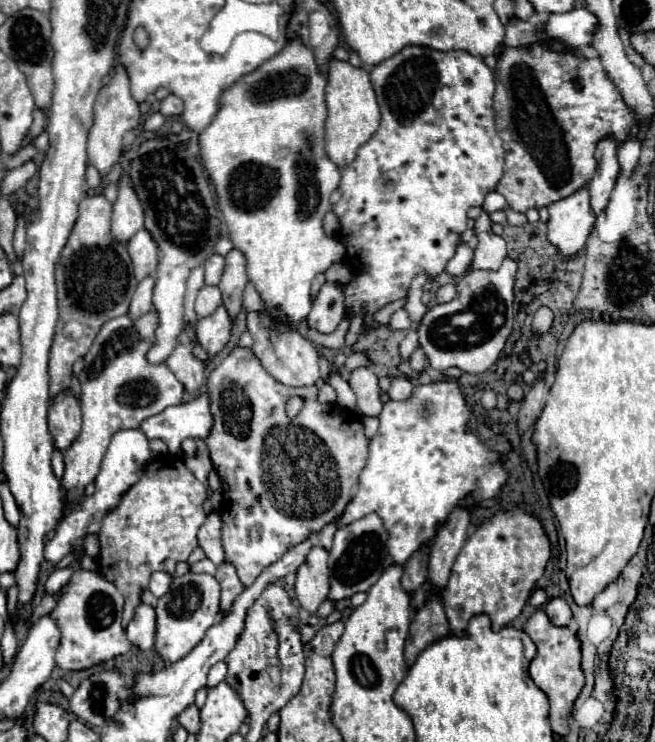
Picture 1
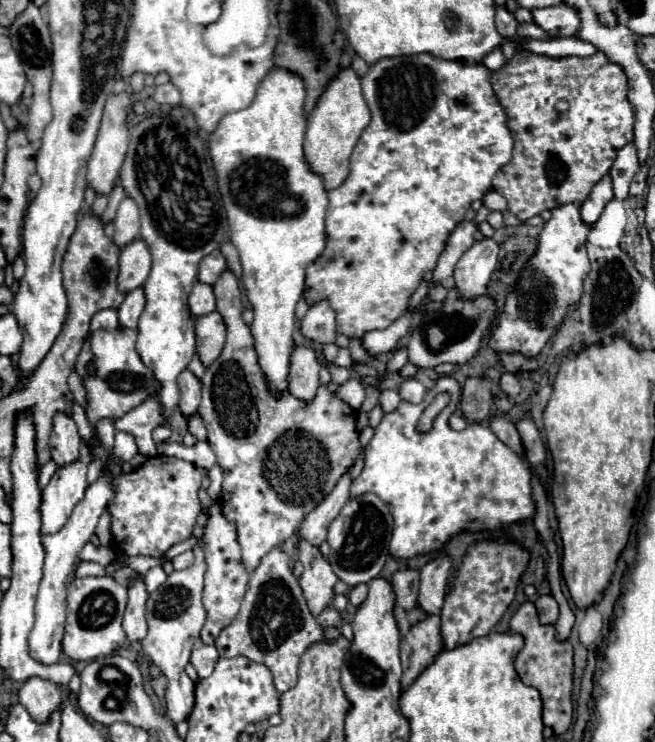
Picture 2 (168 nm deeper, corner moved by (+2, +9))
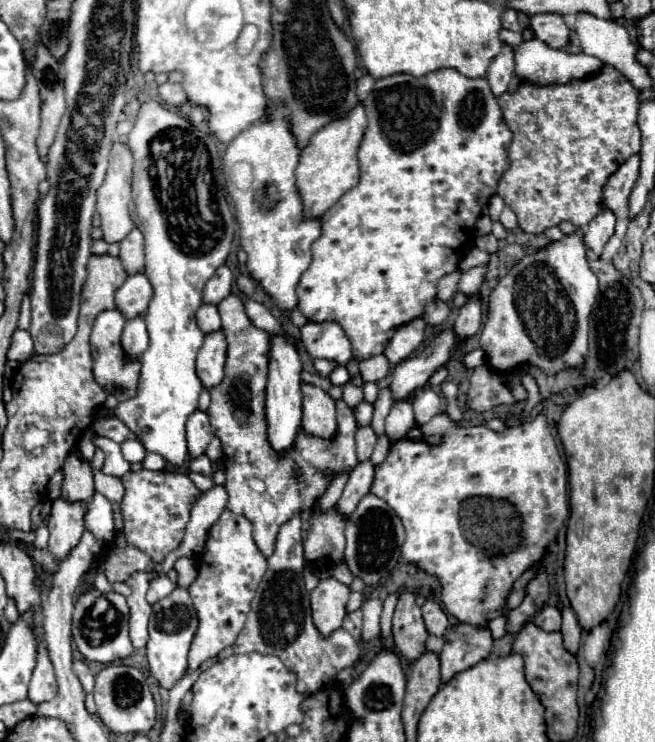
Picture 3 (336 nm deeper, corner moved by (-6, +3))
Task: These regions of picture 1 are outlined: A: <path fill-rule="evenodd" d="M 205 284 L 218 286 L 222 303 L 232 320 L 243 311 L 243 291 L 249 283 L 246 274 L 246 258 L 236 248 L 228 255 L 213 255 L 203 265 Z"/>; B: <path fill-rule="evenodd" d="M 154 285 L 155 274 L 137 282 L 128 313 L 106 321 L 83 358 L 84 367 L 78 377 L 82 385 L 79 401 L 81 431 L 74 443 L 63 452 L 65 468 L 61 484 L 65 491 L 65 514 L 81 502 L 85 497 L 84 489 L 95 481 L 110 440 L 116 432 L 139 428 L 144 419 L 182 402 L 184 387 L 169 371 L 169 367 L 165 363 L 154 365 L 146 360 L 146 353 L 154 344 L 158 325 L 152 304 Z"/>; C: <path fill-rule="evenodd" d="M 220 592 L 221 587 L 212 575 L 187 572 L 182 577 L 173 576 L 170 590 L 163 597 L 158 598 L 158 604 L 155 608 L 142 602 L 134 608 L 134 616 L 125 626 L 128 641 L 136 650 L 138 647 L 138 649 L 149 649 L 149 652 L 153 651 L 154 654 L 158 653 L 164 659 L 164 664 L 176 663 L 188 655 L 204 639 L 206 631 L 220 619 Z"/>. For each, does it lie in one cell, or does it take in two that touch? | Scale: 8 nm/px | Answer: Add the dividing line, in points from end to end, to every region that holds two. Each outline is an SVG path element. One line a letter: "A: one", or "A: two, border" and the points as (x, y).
A: two, border (225, 256), (224, 267), (217, 285)
B: two, border (152, 310), (150, 309), (145, 314), (134, 319), (127, 313)
C: two, border (155, 608), (155, 629), (153, 650)

